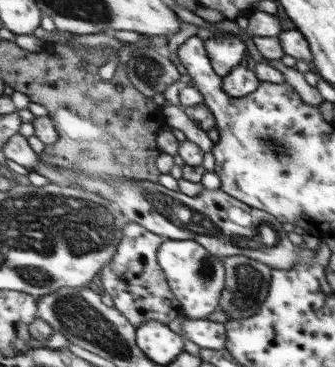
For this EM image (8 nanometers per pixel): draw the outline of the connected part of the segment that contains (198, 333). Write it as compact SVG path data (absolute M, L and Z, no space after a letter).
M182 317L184 324L184 336L198 344L201 348L220 350L226 348L228 341L228 326L223 321L211 321L210 319L188 319Z

